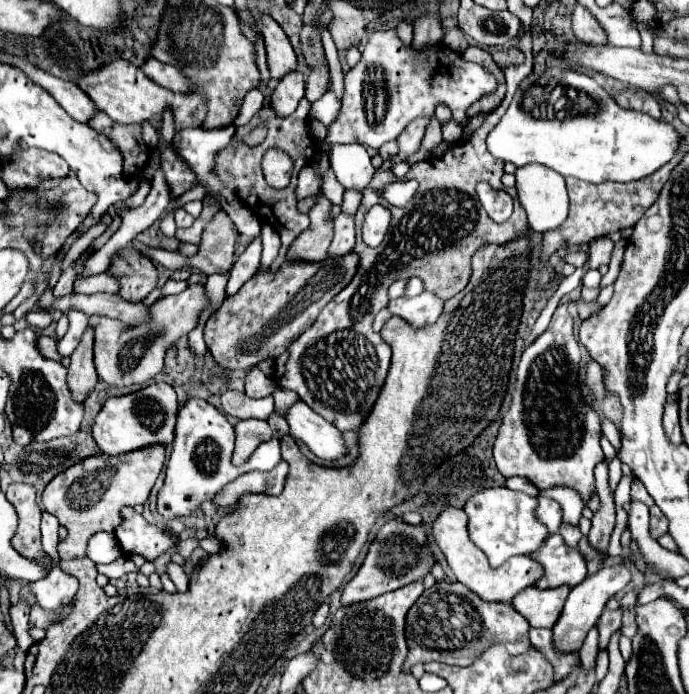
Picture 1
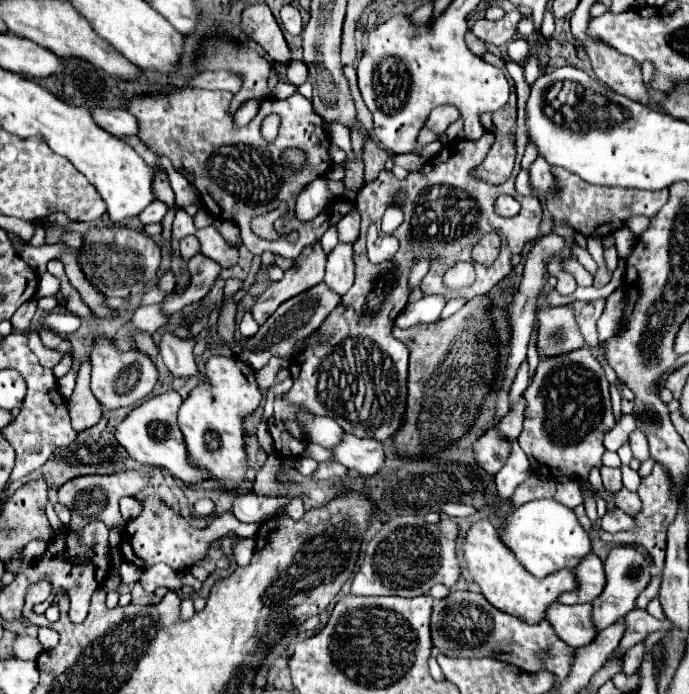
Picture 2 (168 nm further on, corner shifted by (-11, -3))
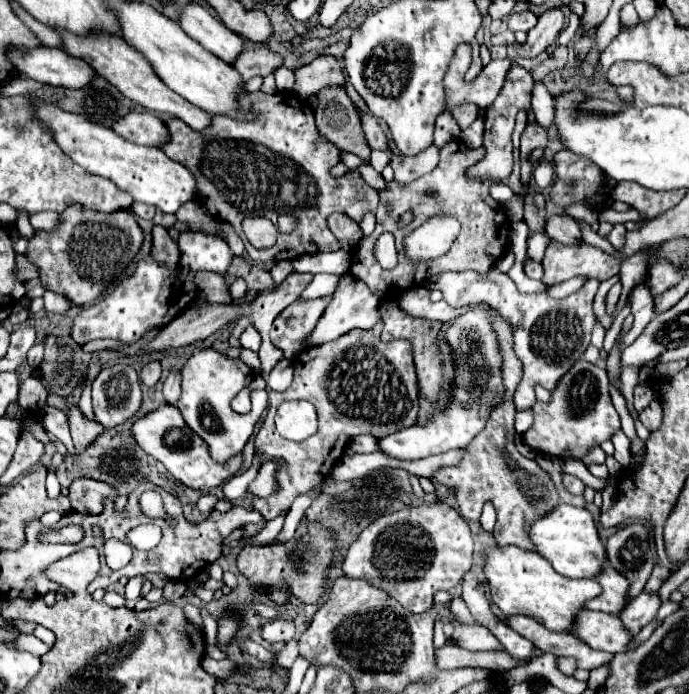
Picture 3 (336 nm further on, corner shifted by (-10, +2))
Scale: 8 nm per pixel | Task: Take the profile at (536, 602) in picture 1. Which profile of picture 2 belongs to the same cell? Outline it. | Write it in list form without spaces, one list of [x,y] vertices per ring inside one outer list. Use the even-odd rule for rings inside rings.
[[[556,602],[552,604],[552,608],[548,608],[546,620],[554,626],[556,634],[574,648],[588,646],[596,638],[596,626],[592,622],[590,604],[564,606]]]

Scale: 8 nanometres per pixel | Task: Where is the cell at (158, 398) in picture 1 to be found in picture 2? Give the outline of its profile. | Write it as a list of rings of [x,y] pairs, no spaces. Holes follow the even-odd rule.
[[[166,392],[160,396],[154,396],[150,400],[146,400],[142,406],[134,408],[116,428],[116,440],[126,448],[126,452],[138,460],[140,464],[150,464],[150,466],[158,466],[158,468],[166,468],[170,470],[170,474],[182,482],[188,484],[200,484],[204,480],[208,480],[210,472],[204,468],[196,468],[190,464],[188,460],[188,450],[186,450],[186,442],[184,436],[176,424],[176,412],[182,404],[182,398],[178,392]]]

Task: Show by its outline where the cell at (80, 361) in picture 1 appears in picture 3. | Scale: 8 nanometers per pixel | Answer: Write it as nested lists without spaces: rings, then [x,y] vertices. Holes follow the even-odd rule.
[[[51,393],[47,403],[51,407],[57,407],[61,409],[67,419],[69,419],[69,429],[71,429],[71,437],[73,437],[73,443],[75,443],[75,449],[81,453],[95,437],[99,437],[103,433],[103,425],[101,423],[95,423],[95,419],[87,419],[79,405],[77,403],[69,403],[69,399],[57,395],[57,393]]]

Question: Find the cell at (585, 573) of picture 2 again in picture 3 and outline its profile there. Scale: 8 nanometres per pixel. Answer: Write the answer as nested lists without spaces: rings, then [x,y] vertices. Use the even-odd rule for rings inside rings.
[[[609,563],[603,565],[603,571],[599,571],[599,585],[601,585],[601,595],[597,595],[595,599],[589,599],[585,603],[587,609],[595,609],[595,611],[605,611],[605,613],[613,613],[619,615],[621,609],[625,607],[627,599],[627,579],[617,573]]]

